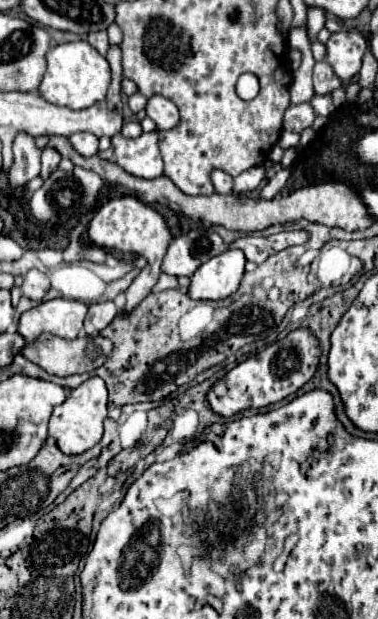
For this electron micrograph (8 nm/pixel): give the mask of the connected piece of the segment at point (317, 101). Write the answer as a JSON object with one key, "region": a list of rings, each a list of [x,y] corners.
{"region":[[[315,95],[311,99],[311,107],[315,109],[315,115],[321,115],[321,117],[329,117],[333,113],[333,101],[331,101],[331,95]]]}

